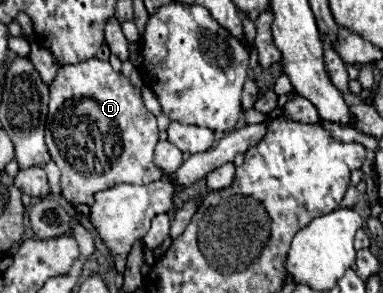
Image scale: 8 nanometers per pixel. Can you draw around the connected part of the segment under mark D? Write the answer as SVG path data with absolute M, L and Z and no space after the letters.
M90 58L86 62L80 62L76 66L60 66L56 80L50 84L50 112L48 112L48 120L46 120L46 146L48 152L52 156L52 160L56 162L56 166L60 168L60 186L62 186L62 196L70 202L70 204L92 204L94 202L94 192L98 190L108 190L116 184L128 182L128 184L148 184L154 180L162 180L166 174L162 168L156 166L154 162L154 148L158 144L158 126L156 126L156 116L150 114L144 106L142 100L142 90L138 86L134 86L130 82L130 78L126 78L122 72L112 70L110 62L102 62L98 58Z

